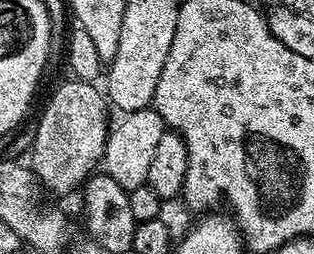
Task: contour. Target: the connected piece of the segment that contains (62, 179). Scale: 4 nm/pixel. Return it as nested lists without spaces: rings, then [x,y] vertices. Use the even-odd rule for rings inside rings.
[[[68,81],[54,88],[33,134],[31,169],[38,183],[53,194],[69,194],[76,186],[78,189],[102,165],[111,127],[106,95],[100,94],[92,82]]]

